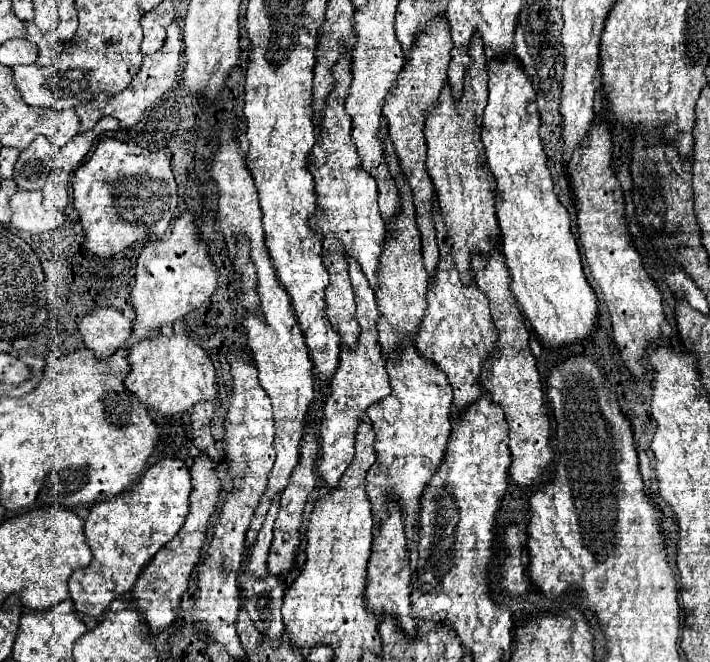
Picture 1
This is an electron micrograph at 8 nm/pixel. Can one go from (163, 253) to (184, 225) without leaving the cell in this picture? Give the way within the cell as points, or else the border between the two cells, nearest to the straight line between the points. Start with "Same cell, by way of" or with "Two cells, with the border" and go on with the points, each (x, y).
Same cell, by way of (174, 237)

